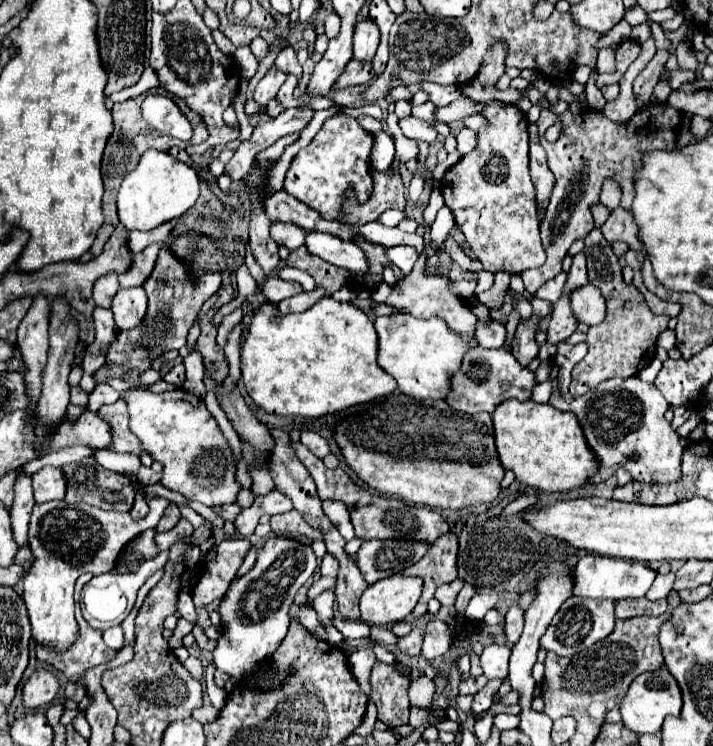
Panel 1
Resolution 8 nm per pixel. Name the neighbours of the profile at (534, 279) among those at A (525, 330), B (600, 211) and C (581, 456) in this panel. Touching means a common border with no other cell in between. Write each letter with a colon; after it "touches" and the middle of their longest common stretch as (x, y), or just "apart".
A: apart
B: touches (591, 213)
C: apart

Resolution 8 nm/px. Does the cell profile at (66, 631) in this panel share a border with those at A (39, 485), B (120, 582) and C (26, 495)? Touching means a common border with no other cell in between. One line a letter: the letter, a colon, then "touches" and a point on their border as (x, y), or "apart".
A: touches (49, 500)
B: touches (105, 572)
C: touches (28, 523)

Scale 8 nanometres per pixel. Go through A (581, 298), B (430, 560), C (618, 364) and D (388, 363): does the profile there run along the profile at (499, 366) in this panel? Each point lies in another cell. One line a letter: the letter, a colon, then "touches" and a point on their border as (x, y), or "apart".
A: apart
B: apart
C: apart
D: touches (457, 370)

